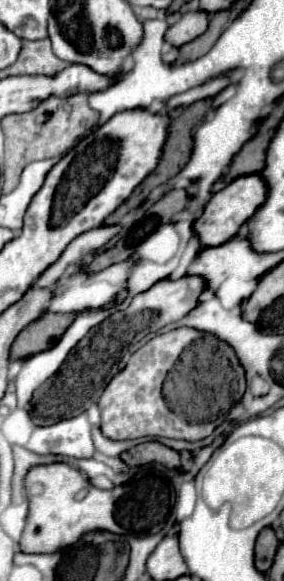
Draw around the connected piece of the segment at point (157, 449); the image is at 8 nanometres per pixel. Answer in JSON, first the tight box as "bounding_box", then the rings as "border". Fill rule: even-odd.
{"bounding_box":[123,441,181,469],"border":[[[147,441],[147,443],[133,447],[131,451],[123,453],[123,461],[131,467],[139,467],[139,465],[147,465],[147,463],[161,463],[167,469],[179,469],[181,467],[179,453],[157,443],[157,441]]]}

